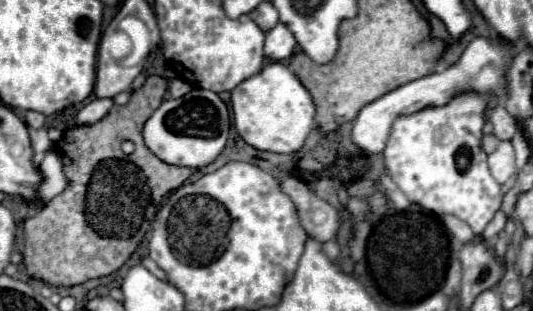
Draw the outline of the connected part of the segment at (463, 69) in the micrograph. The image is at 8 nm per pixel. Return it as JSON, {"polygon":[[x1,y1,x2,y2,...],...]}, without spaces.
{"polygon":[[477,37,469,43,469,47,461,55,461,59,455,65,451,65,449,69,445,69,443,73,433,73,433,75,421,77,417,81,405,83,405,85,389,91,387,95,367,103,359,111,359,119,355,119,353,129,351,129,353,145,357,145,361,151,365,151,369,155,381,153,383,145,387,143,387,137,391,133,391,125,393,125,395,117,399,117,403,113,415,113,419,109,425,109,427,105,445,105,455,93,477,91,477,93,483,93,483,95,495,93,499,97,505,97,505,93,507,93,505,71,509,67,511,49,513,47,505,41,501,41,501,39,493,41,493,39]]}

